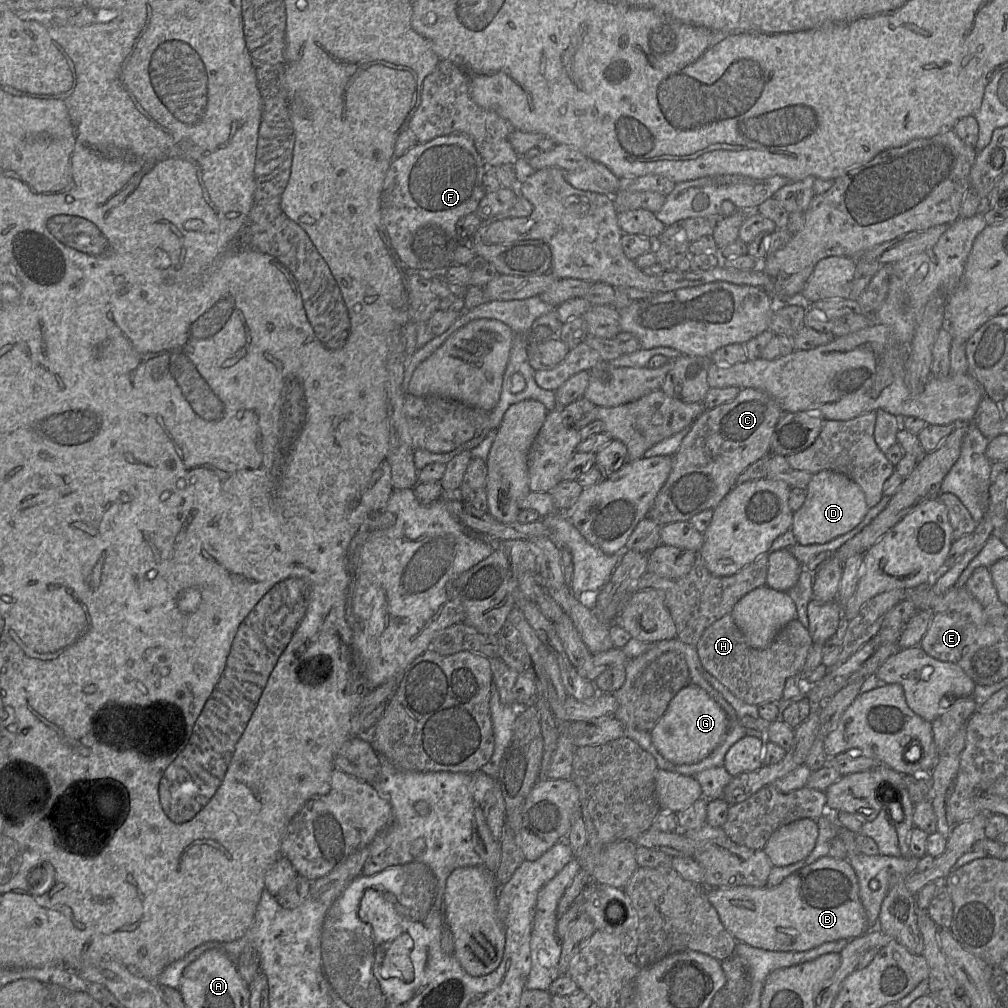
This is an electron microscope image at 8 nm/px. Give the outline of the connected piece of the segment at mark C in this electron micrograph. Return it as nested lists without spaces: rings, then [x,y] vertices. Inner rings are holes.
[[[754,388],[741,389],[732,401],[704,411],[692,423],[673,456],[672,470],[658,492],[647,517],[663,526],[673,522],[688,521],[703,510],[716,508],[735,486],[738,476],[749,465],[771,453],[773,434],[783,415],[783,410],[774,398]]]

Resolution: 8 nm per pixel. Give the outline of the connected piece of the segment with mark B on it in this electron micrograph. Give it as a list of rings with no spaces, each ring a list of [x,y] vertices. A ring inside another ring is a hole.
[[[829,855],[793,872],[774,887],[712,888],[708,890],[708,898],[724,927],[738,942],[769,951],[808,951],[826,942],[851,940],[870,931],[853,867],[847,859],[836,859]]]

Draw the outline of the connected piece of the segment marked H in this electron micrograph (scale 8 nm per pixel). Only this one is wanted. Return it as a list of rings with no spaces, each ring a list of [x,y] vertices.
[[[731,613],[710,625],[694,645],[702,666],[736,697],[748,704],[779,702],[788,678],[800,674],[813,644],[808,628],[799,619],[788,622],[771,645],[756,649],[748,645]]]

